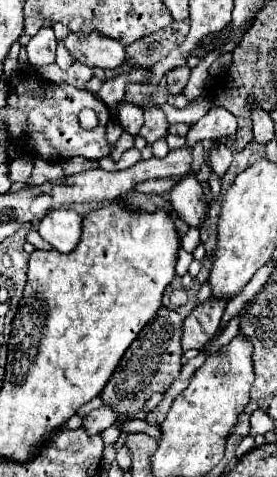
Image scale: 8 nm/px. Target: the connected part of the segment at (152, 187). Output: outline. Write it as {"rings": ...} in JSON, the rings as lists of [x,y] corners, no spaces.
{"rings":[[[177,177],[175,179],[147,179],[145,183],[137,183],[135,191],[139,191],[139,193],[161,193],[161,195],[165,195],[165,193],[171,191],[171,187],[177,181],[179,181]]]}

